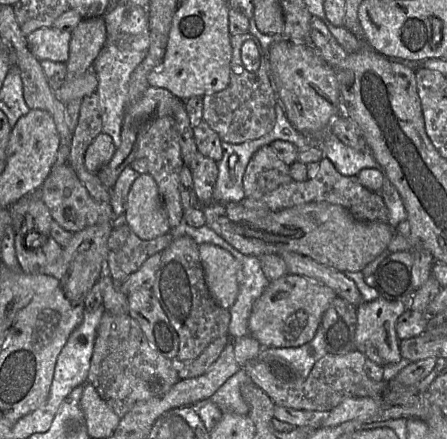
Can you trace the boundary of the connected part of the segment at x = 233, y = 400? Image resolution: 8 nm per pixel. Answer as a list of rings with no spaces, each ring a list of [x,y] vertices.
[[[243,368],[231,376],[220,388],[210,397],[210,401],[218,406],[222,413],[235,413],[248,415],[248,405],[241,396],[242,385],[252,382]]]

